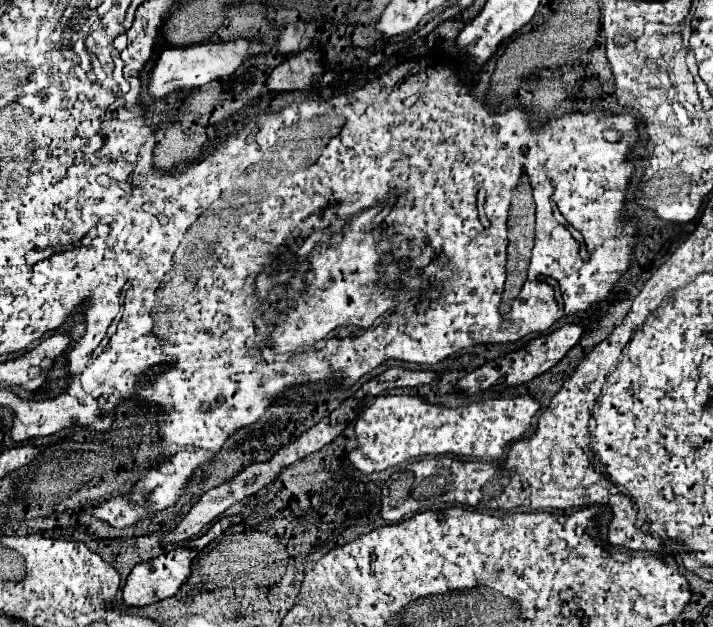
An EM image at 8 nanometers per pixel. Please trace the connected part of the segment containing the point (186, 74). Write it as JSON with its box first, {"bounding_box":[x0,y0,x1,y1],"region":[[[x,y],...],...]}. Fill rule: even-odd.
{"bounding_box":[148,40,270,98],"region":[[[236,40],[236,42],[218,42],[218,44],[200,44],[188,48],[166,48],[160,52],[156,64],[148,72],[148,92],[152,98],[164,98],[176,90],[192,90],[204,86],[216,78],[232,74],[242,60],[250,54],[268,52],[270,48],[264,44],[256,44],[250,40]]]}

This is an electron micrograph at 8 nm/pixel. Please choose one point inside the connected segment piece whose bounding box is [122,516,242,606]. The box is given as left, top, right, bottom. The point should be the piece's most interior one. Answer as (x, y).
(149, 582)

